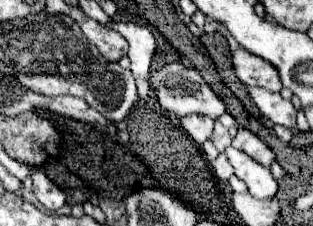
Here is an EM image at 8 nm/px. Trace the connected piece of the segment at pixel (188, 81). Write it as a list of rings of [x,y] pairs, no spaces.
[[[170,63],[170,65],[164,65],[156,73],[152,71],[152,79],[156,81],[156,93],[158,93],[160,105],[176,115],[184,117],[190,113],[200,113],[200,115],[218,119],[220,115],[226,113],[226,103],[210,89],[210,85],[200,77],[200,73],[196,69],[186,69],[182,63]]]

